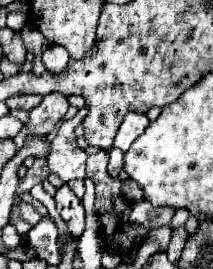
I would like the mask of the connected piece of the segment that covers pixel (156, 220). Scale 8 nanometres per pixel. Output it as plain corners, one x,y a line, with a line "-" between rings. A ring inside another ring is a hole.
141,200
132,206
132,214
130,214
130,222
146,226
149,230
164,226
172,220
176,210
172,210
172,206
158,206
154,208
148,200

